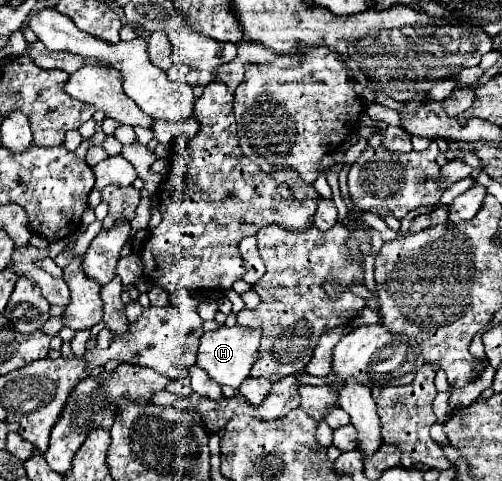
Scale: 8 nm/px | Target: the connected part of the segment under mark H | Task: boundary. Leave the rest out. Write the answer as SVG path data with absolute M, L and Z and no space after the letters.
M219 327L215 331L205 331L199 339L199 349L197 349L197 367L207 371L207 375L219 383L219 385L229 385L229 387L239 387L243 379L249 377L251 365L255 361L255 353L259 347L261 339L261 329L245 329L245 327Z

